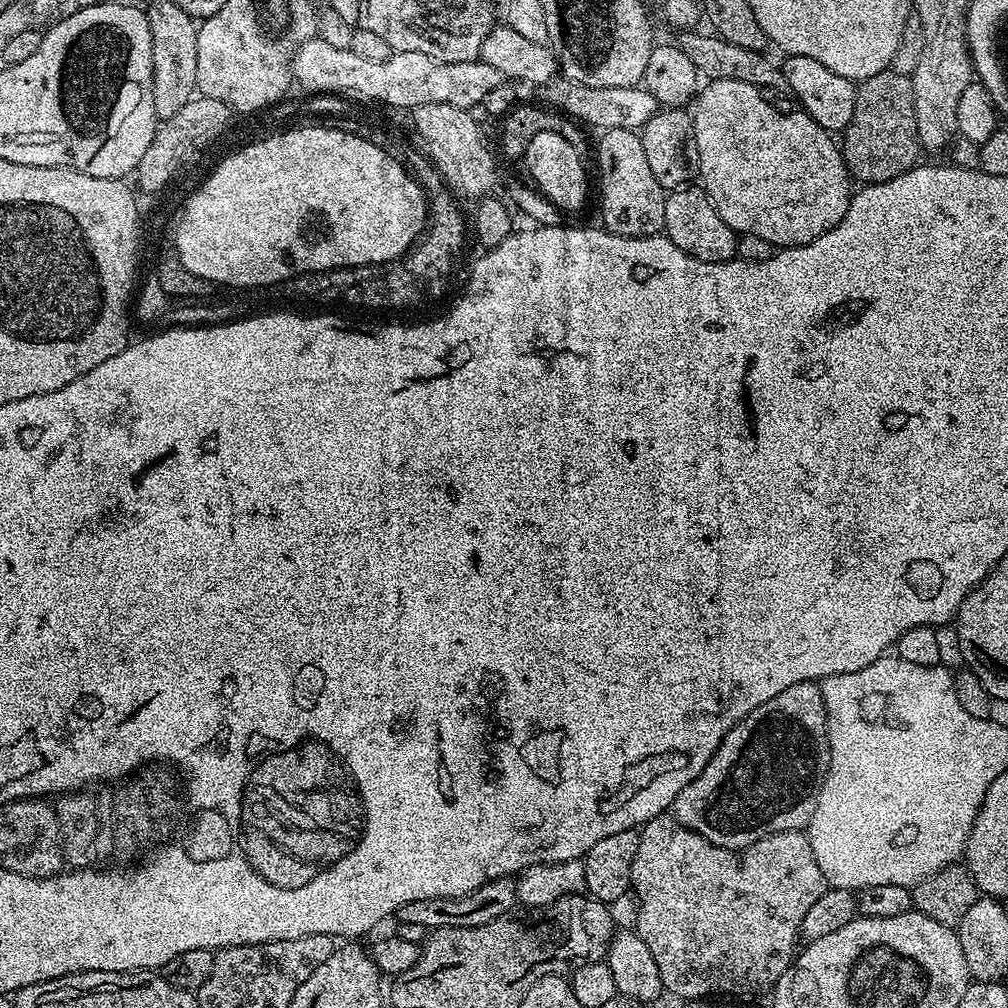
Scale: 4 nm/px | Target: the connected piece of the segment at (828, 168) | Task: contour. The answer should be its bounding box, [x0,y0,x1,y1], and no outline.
[692,80,854,249]

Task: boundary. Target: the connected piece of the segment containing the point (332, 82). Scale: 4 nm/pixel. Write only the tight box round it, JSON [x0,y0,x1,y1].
[290,38,505,110]

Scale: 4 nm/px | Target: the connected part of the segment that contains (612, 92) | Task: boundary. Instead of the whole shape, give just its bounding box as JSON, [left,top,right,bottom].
[547,78,661,130]

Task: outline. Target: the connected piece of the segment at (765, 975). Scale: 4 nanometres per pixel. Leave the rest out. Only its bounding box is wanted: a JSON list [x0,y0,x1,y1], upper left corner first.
[632,815,826,1002]

